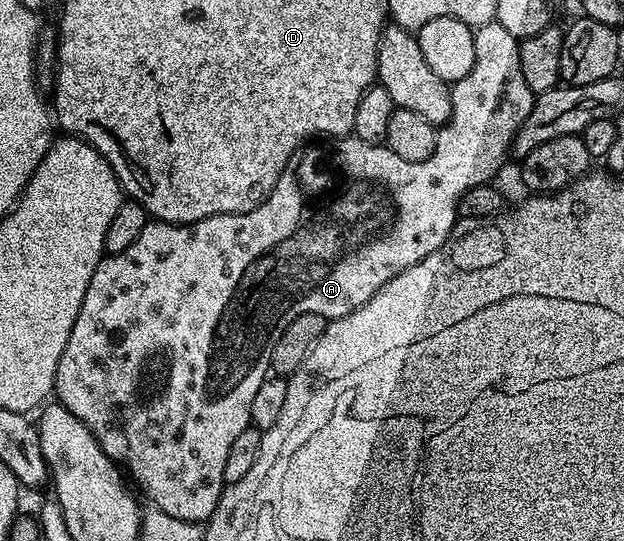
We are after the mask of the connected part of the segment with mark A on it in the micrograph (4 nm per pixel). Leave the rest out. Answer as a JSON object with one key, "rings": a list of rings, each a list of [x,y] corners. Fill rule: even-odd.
{"rings":[[[495,21],[475,28],[474,69],[470,69],[470,73],[466,73],[466,77],[462,77],[462,81],[451,84],[450,90],[452,93],[452,112],[450,113],[448,122],[437,130],[434,153],[430,157],[426,157],[426,161],[407,163],[406,161],[402,161],[402,157],[391,154],[387,146],[364,143],[362,140],[355,137],[336,137],[331,141],[312,141],[301,147],[296,154],[290,157],[286,169],[278,177],[278,181],[274,185],[274,189],[268,194],[268,198],[258,204],[253,211],[238,213],[237,215],[215,215],[214,217],[206,217],[197,223],[161,223],[159,221],[149,221],[142,229],[142,233],[138,233],[138,241],[134,241],[134,245],[130,245],[130,249],[126,249],[121,255],[105,254],[104,258],[101,259],[98,269],[94,269],[94,277],[90,277],[90,285],[86,289],[86,297],[82,297],[82,309],[78,309],[78,321],[74,321],[74,329],[70,329],[70,341],[66,341],[66,349],[62,349],[62,357],[58,361],[58,369],[56,370],[54,395],[63,407],[70,409],[70,413],[74,413],[74,417],[78,417],[78,421],[82,421],[82,425],[86,425],[86,429],[92,431],[92,435],[98,441],[98,445],[102,445],[104,452],[106,452],[117,465],[126,469],[131,482],[135,484],[138,491],[138,486],[140,486],[141,492],[139,491],[139,494],[141,496],[144,494],[145,497],[149,499],[147,502],[151,504],[151,506],[158,508],[162,513],[170,513],[170,517],[178,517],[178,521],[186,521],[187,523],[195,523],[197,525],[207,524],[226,486],[224,474],[226,473],[226,457],[230,454],[230,445],[234,445],[234,440],[242,434],[242,429],[246,429],[251,424],[250,404],[254,402],[254,393],[258,393],[258,385],[262,385],[262,381],[269,374],[270,353],[274,349],[278,337],[282,337],[282,329],[286,329],[286,325],[290,325],[290,321],[294,321],[294,317],[302,317],[302,313],[318,313],[323,319],[331,321],[338,317],[346,317],[346,313],[354,313],[354,309],[366,305],[366,301],[370,301],[374,297],[374,293],[378,293],[378,289],[382,289],[382,285],[389,283],[395,275],[401,275],[406,269],[418,265],[423,259],[430,257],[430,253],[434,253],[438,248],[443,247],[445,241],[448,240],[448,234],[450,234],[452,228],[455,227],[458,222],[461,197],[470,189],[474,189],[483,183],[492,183],[493,180],[495,180],[494,177],[499,173],[500,166],[504,163],[504,158],[509,158],[512,150],[512,142],[518,133],[518,129],[522,123],[526,121],[526,117],[530,117],[532,104],[534,102],[534,92],[530,89],[530,85],[526,85],[526,77],[522,77],[520,40],[515,39],[507,29],[502,29],[502,25]]]}

